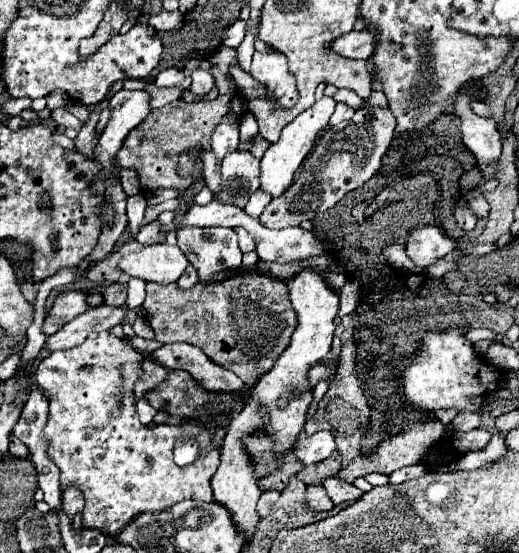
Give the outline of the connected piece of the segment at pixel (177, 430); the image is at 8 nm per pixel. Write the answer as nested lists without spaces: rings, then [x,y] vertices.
[[[92,332],[84,340],[84,344],[76,348],[50,352],[50,356],[44,358],[34,372],[36,384],[50,400],[50,416],[44,434],[50,440],[48,454],[62,472],[60,474],[62,488],[76,484],[86,498],[86,506],[82,512],[84,528],[98,528],[110,536],[116,536],[132,518],[140,516],[142,512],[166,510],[168,506],[186,498],[212,502],[210,478],[216,474],[220,460],[218,456],[220,452],[210,450],[204,458],[196,460],[192,466],[180,468],[172,460],[176,438],[196,436],[202,450],[206,452],[210,448],[210,434],[204,428],[192,424],[178,424],[178,426],[154,424],[152,428],[140,424],[132,388],[136,378],[142,376],[142,360],[144,356],[136,352],[130,346],[130,342],[120,340],[110,332]]]

